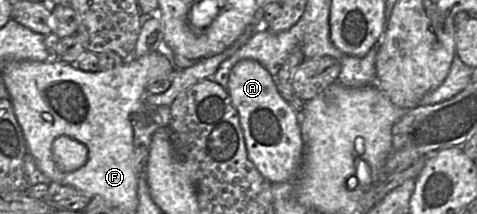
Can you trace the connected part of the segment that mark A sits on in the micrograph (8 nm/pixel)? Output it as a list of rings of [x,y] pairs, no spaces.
[[[243,59],[230,71],[228,90],[243,130],[249,160],[270,183],[291,180],[303,158],[299,116],[279,94],[273,76],[259,62]]]

